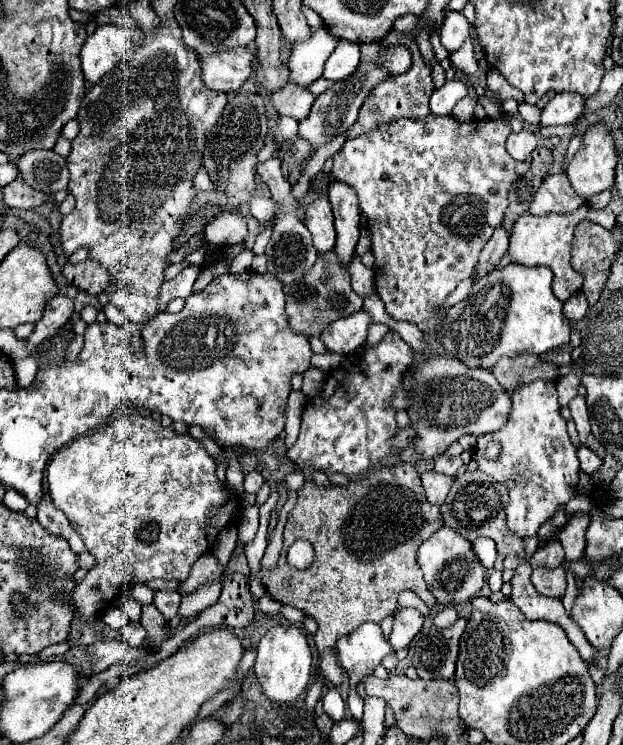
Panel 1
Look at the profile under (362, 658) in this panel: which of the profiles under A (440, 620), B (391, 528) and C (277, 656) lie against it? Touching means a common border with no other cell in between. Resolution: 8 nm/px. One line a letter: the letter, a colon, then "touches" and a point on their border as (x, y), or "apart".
A: apart
B: touches (350, 632)
C: apart

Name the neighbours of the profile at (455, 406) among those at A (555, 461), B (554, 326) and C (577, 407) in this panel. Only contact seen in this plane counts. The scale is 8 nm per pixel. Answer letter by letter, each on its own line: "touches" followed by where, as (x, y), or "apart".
A: touches (505, 421)
B: touches (467, 366)
C: apart

